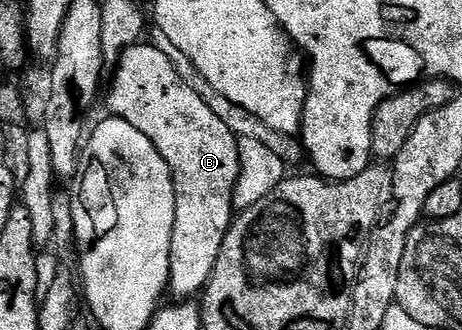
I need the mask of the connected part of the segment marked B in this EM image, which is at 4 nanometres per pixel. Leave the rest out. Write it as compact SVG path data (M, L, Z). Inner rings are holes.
M138 44L130 47L121 54L115 69L113 87L109 90L109 106L112 117L127 120L134 128L139 128L151 144L167 160L167 168L171 168L171 176L175 184L177 199L175 200L175 224L171 232L171 268L169 269L168 293L174 294L177 300L189 300L200 295L209 285L215 264L219 260L219 252L223 248L223 240L229 227L233 225L235 207L233 193L237 187L239 176L238 137L203 104L203 96L191 92L187 84L175 72L175 64L159 52L152 44Z

